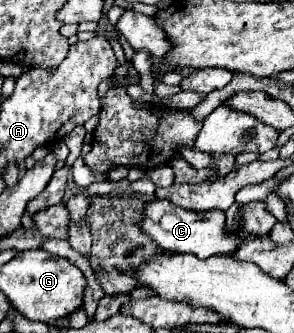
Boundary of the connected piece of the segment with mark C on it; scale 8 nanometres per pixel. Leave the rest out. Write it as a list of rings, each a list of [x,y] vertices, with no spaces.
[[[148,200],[144,202],[144,212],[140,220],[140,230],[148,234],[160,248],[170,250],[170,252],[192,252],[200,258],[208,258],[214,254],[232,254],[240,242],[244,240],[246,232],[238,230],[236,234],[230,234],[224,224],[226,216],[220,210],[210,210],[210,212],[192,212],[174,206],[168,200]]]

